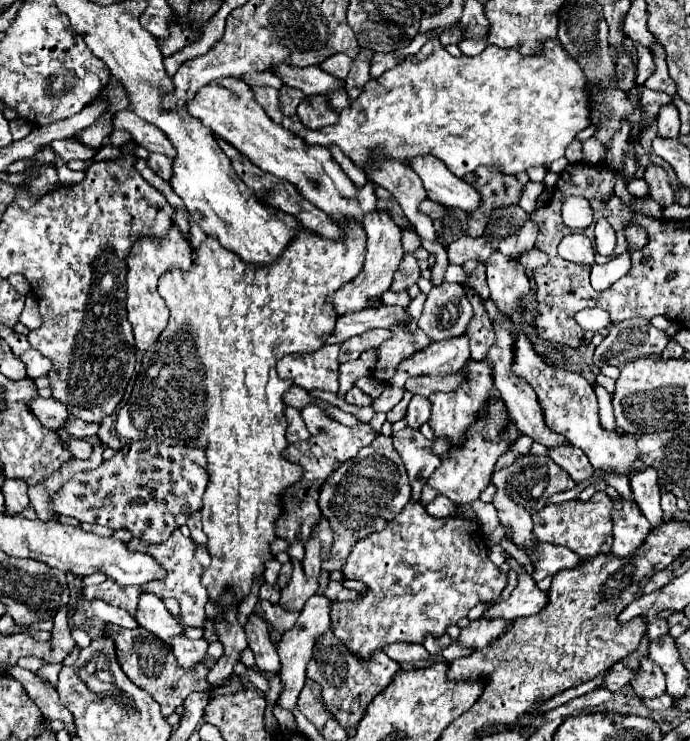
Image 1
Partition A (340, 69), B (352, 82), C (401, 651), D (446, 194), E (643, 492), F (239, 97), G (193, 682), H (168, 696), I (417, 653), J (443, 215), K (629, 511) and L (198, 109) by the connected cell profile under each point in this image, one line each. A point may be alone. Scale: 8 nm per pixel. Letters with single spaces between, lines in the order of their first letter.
A
B
C I
D
E
F L
G H
J
K

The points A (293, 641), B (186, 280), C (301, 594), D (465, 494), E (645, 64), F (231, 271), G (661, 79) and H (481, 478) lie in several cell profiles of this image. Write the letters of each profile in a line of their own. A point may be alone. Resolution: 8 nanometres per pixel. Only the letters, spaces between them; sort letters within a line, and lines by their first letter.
A
B F
C
D H
E
G

